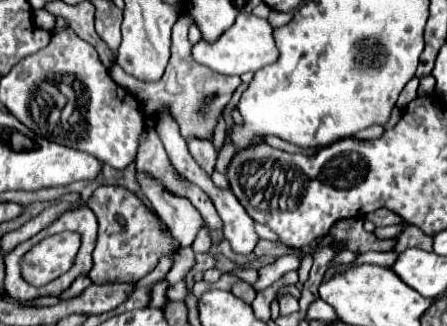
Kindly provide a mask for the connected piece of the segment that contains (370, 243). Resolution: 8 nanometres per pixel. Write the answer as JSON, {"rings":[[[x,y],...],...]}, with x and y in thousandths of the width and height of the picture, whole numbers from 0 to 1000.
{"rings":[[[801,666],[792,672],[770,672],[765,681],[752,681],[752,693],[743,693],[738,718],[747,724],[743,742],[756,736],[774,736],[779,767],[787,773],[828,773],[828,767],[877,767],[886,736],[850,736],[837,718],[819,712],[812,696],[812,672]]]}

